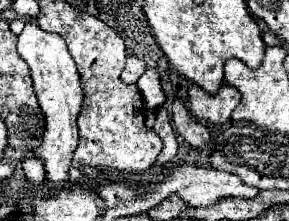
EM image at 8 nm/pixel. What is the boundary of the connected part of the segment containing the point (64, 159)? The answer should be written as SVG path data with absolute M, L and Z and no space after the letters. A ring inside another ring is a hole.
M28 20L26 28L18 36L18 54L28 62L32 70L34 90L46 120L46 130L42 136L42 144L36 152L38 158L44 160L46 166L46 180L52 188L66 186L68 170L72 162L72 154L78 144L78 126L76 118L80 114L82 106L82 86L80 86L80 74L76 70L76 64L66 48L66 42L58 34L50 34L38 28L36 20Z

